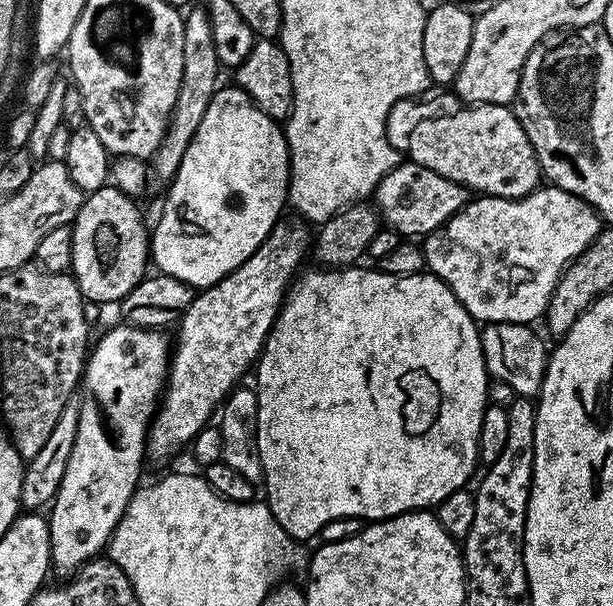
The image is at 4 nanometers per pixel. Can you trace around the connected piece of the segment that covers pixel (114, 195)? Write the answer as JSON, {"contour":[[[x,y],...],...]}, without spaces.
{"contour":[[[110,183],[83,198],[83,206],[71,225],[73,263],[70,272],[88,302],[118,303],[148,272],[149,225],[143,222],[143,213],[135,205],[138,205],[136,198],[127,197]]]}

